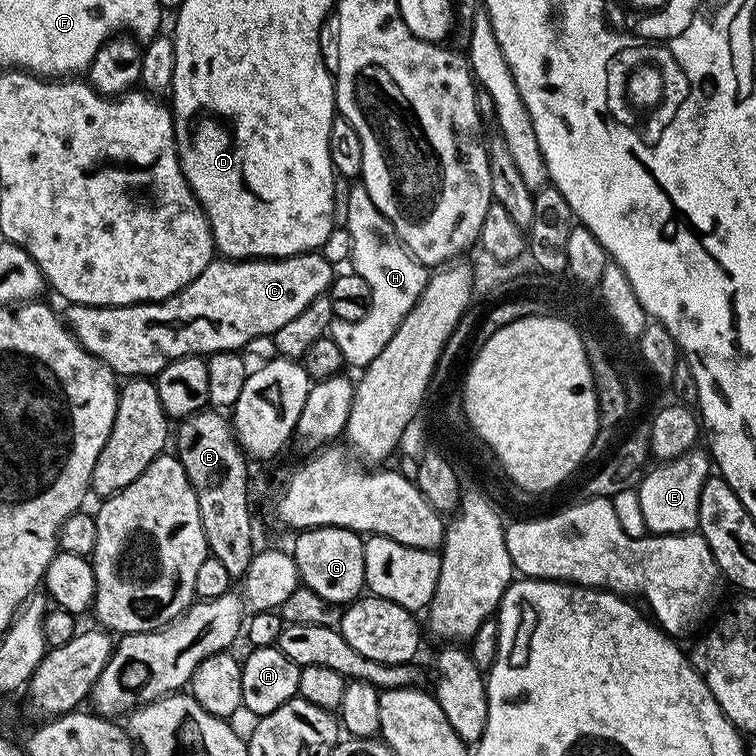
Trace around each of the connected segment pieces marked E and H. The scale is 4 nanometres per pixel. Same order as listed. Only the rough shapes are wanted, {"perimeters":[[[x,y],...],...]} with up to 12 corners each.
{"perimeters":[[[709,453],[645,471],[636,493],[649,533],[699,529]],[[363,182],[344,227],[351,271],[370,282],[358,322],[333,319],[345,365],[363,370],[402,326],[430,272]]]}

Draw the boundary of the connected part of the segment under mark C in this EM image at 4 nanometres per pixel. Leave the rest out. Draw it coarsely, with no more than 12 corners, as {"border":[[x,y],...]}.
{"border":[[319,251],[213,258],[152,304],[68,304],[117,377],[275,337],[332,284]]}

